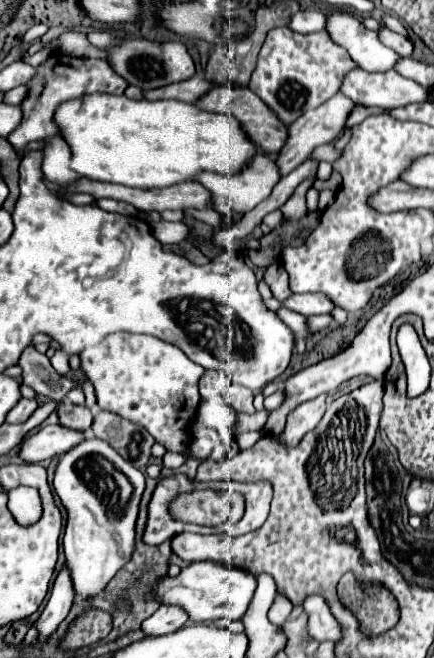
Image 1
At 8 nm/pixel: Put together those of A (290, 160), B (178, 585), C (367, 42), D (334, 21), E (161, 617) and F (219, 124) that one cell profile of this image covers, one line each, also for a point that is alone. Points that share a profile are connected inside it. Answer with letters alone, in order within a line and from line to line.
A
B
C D
E
F

